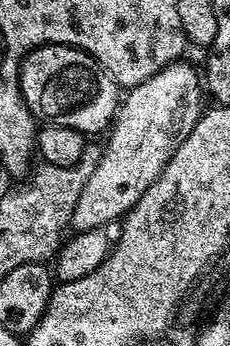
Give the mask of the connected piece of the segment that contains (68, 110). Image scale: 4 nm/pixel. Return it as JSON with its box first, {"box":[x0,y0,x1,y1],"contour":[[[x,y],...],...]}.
{"box":[18,44,120,134],"contour":[[[45,44],[42,48],[32,49],[32,51],[22,59],[22,66],[18,70],[18,81],[22,87],[22,97],[26,99],[26,104],[30,107],[30,111],[34,113],[39,121],[45,122],[46,124],[68,126],[68,130],[76,130],[83,134],[91,134],[90,132],[98,132],[101,128],[103,128],[103,130],[109,129],[118,111],[118,105],[120,103],[119,85],[115,84],[114,81],[110,79],[106,69],[103,68],[101,64],[97,64],[93,56],[89,56],[87,52],[81,52],[77,46],[71,46],[69,44]]]}

